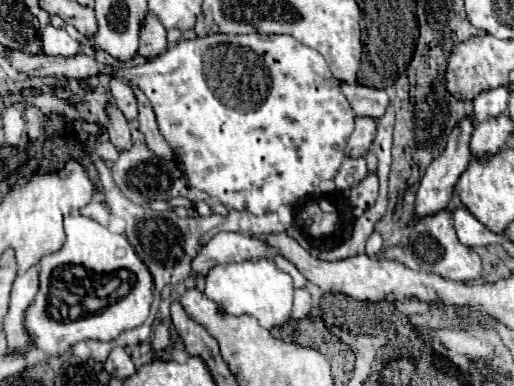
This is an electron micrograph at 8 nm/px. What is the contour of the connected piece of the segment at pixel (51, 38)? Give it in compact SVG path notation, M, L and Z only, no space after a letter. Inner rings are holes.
M54 26L42 30L42 48L48 56L74 58L80 54L80 42L70 38L64 28L54 28Z

